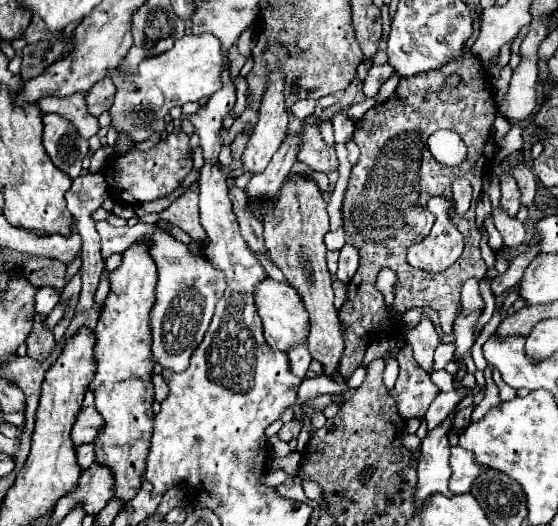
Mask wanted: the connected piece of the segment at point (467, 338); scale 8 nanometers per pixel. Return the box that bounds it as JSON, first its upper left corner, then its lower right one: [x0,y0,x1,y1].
[453,310,481,378]

